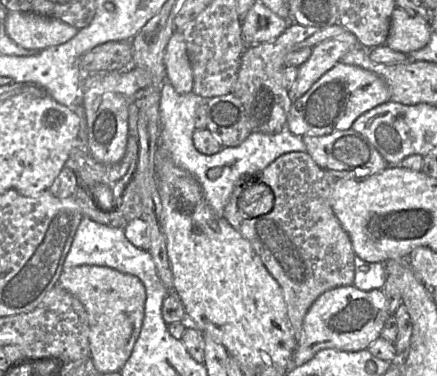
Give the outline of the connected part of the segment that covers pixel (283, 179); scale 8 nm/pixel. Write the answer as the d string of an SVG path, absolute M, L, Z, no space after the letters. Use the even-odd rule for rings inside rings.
M300 151L288 152L288 153L282 154L277 159L275 159L272 163L270 163L262 172L259 173L259 178L256 179L256 181L268 185L273 192L274 202L273 202L272 208L268 212L262 215L259 215L257 217L250 217L250 216L247 216L243 211L241 211L238 208L237 199L242 191L242 186L238 184L236 185L224 209L224 217L245 239L247 239L250 242L254 251L260 257L267 271L271 274L271 276L276 280L276 282L280 286L282 294L283 294L284 302L287 307L288 320L290 325L292 326L293 334L295 334L296 344L298 340L300 339L300 336L302 333L304 316L306 312L308 311L308 309L310 308L310 306L313 304L313 302L322 293L324 293L327 290L330 290L338 286L353 285L353 281L355 277L354 258L356 255L353 250L351 240L348 234L346 233L346 231L342 228L336 215L334 214L331 207L331 203L330 203L331 193L336 183L336 180L337 180L336 177L326 172L325 170L321 169L307 152L300 152Z

